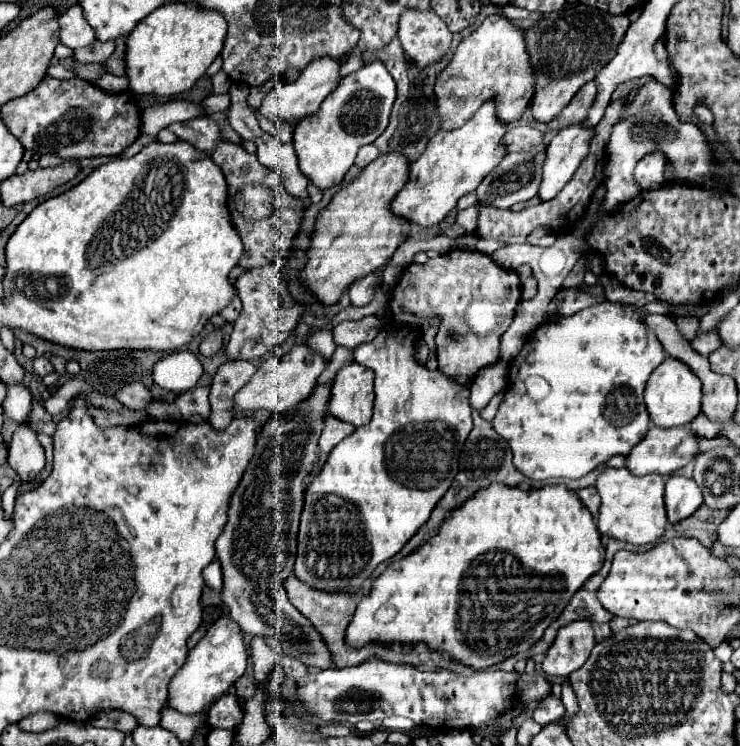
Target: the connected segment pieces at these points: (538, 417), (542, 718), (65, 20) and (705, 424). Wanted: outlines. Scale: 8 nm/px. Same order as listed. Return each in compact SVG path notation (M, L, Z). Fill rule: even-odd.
M600 301L570 317L550 319L528 335L522 351L510 363L510 393L504 393L492 421L494 431L508 441L520 473L538 481L550 477L580 479L610 457L618 453L626 455L626 451L646 437L650 415L644 405L644 387L650 373L666 357L658 337L642 323L646 315L634 305ZM532 375L544 377L550 385L548 395L538 401L526 389L526 379Z
M548 695L536 705L536 709L532 713L532 719L540 725L548 725L548 723L558 721L562 715L564 715L562 701L556 695Z
M74 5L60 15L60 41L72 49L86 47L96 41L94 31L90 31L90 25L82 15L82 7Z
M698 415L688 427L700 437L718 437L720 435L720 429L714 423L710 423L706 415Z

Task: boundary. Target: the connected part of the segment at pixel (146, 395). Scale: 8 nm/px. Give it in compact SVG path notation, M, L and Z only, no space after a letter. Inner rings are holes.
M128 383L122 391L118 391L116 399L128 409L144 409L150 401L150 391L142 383Z

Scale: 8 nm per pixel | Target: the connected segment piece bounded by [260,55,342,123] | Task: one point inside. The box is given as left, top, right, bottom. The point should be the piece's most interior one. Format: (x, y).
(292, 101)

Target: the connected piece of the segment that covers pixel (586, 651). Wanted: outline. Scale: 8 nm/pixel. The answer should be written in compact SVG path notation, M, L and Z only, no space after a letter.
M574 621L558 629L554 645L548 649L542 669L550 675L568 677L572 671L580 669L590 657L596 645L592 621Z

